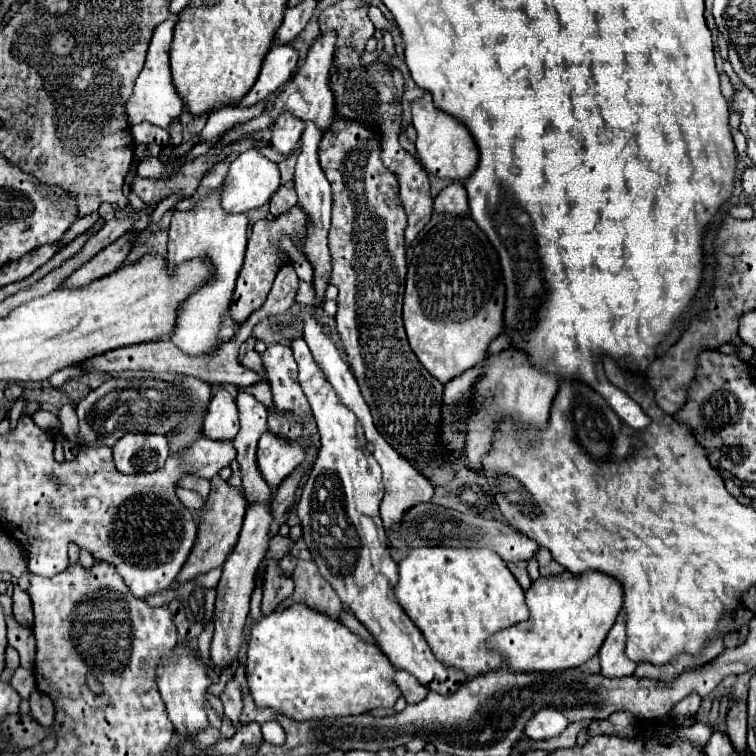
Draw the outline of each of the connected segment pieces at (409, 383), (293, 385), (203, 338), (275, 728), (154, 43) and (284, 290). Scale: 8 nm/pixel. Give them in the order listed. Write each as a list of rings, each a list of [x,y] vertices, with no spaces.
[[[334,113],[334,121],[320,141],[320,165],[334,189],[328,247],[332,259],[330,283],[340,291],[336,299],[336,331],[380,435],[394,451],[400,453],[400,457],[414,463],[420,475],[424,475],[434,487],[442,487],[452,483],[456,477],[456,457],[450,455],[442,443],[444,385],[420,365],[402,327],[402,295],[406,279],[406,249],[402,245],[402,233],[406,227],[406,213],[398,197],[398,177],[390,173],[380,155],[382,133],[378,127],[372,129],[372,125],[364,121],[350,121]]]
[[[286,343],[270,345],[262,355],[262,363],[266,369],[266,381],[272,387],[274,403],[278,411],[294,411],[300,415],[302,423],[310,413],[310,405],[306,395],[298,385],[298,369],[292,357],[292,349]]]
[[[212,191],[206,199],[202,199],[192,211],[176,211],[172,215],[172,225],[168,229],[168,271],[174,273],[182,263],[192,259],[204,259],[214,269],[214,279],[204,283],[198,291],[188,295],[176,311],[176,323],[170,333],[170,341],[188,357],[206,357],[216,351],[220,341],[222,315],[230,307],[230,299],[234,293],[234,283],[244,263],[246,251],[246,229],[248,219],[244,215],[228,215],[222,213],[218,205],[218,191]]]
[[[266,721],[262,725],[262,735],[264,735],[264,741],[270,743],[270,745],[282,745],[286,735],[284,735],[284,729],[278,721]]]
[[[170,13],[166,21],[162,21],[152,35],[150,41],[150,49],[146,55],[146,65],[140,73],[140,77],[136,79],[134,85],[134,93],[126,103],[126,119],[130,125],[148,121],[154,123],[158,127],[168,127],[180,113],[182,113],[182,99],[178,97],[174,85],[172,85],[172,75],[170,75],[170,63],[168,63],[168,51],[170,51],[170,41],[172,41],[172,29],[178,21],[178,13]]]
[[[286,265],[278,271],[276,275],[276,281],[274,281],[274,287],[266,299],[266,303],[254,311],[248,321],[240,327],[240,331],[234,335],[240,343],[244,343],[244,337],[250,337],[252,335],[252,329],[258,321],[266,319],[266,317],[272,317],[272,315],[282,315],[286,313],[294,303],[296,303],[296,293],[298,293],[298,277],[296,277],[296,271],[292,265]]]

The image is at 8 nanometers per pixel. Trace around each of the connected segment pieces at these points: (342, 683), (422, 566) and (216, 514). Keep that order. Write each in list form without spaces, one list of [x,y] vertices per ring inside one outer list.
[[[306,605],[272,611],[252,625],[246,651],[246,679],[258,707],[270,707],[274,713],[288,715],[294,721],[368,713],[376,707],[394,707],[400,697],[400,689],[394,683],[394,667],[378,645],[362,641],[340,621],[330,621],[330,617],[322,617],[322,613],[314,613]]]
[[[422,547],[410,551],[408,557],[398,563],[398,569],[400,579],[394,587],[394,595],[406,615],[422,631],[430,649],[434,649],[434,655],[440,661],[446,661],[446,665],[458,665],[458,669],[462,669],[468,677],[500,667],[500,657],[488,651],[484,641],[498,629],[506,629],[518,621],[524,621],[528,617],[528,607],[524,603],[522,587],[498,553],[484,547]]]
[[[214,475],[210,483],[212,483],[212,489],[210,489],[210,495],[202,507],[202,521],[198,527],[196,545],[194,545],[186,565],[182,567],[182,573],[178,575],[174,589],[186,581],[192,581],[200,573],[208,573],[210,569],[220,567],[226,561],[226,557],[232,553],[232,549],[238,541],[238,533],[242,529],[242,521],[244,521],[244,513],[246,513],[244,491],[240,487],[232,487],[228,481],[220,479],[220,475]]]

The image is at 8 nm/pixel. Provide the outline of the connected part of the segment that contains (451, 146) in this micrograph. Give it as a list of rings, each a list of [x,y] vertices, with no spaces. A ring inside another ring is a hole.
[[[424,93],[420,99],[412,101],[412,125],[418,133],[416,137],[416,153],[422,159],[426,171],[438,177],[448,177],[454,181],[464,181],[472,175],[478,165],[478,149],[466,127],[460,125],[454,117],[438,111],[432,105],[432,95]]]

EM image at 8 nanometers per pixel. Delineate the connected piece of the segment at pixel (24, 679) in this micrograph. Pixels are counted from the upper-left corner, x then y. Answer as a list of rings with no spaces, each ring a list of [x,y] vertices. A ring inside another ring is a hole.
[[[18,667],[18,673],[14,673],[12,683],[22,697],[30,697],[30,693],[32,693],[30,687],[34,687],[34,677],[30,675],[30,671],[24,671],[22,667]]]

